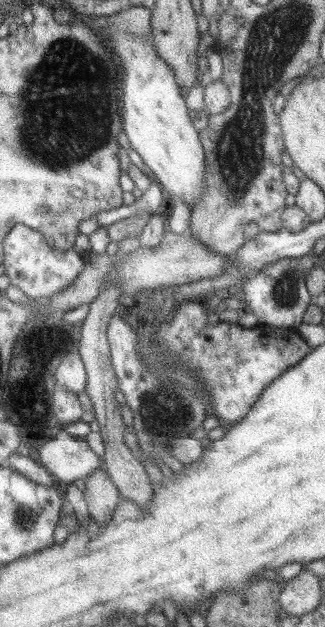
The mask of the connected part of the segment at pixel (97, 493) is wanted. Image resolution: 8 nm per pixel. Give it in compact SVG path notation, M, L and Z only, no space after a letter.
M100 466L92 475L86 476L83 496L90 518L100 525L111 518L111 511L121 499L110 476Z

